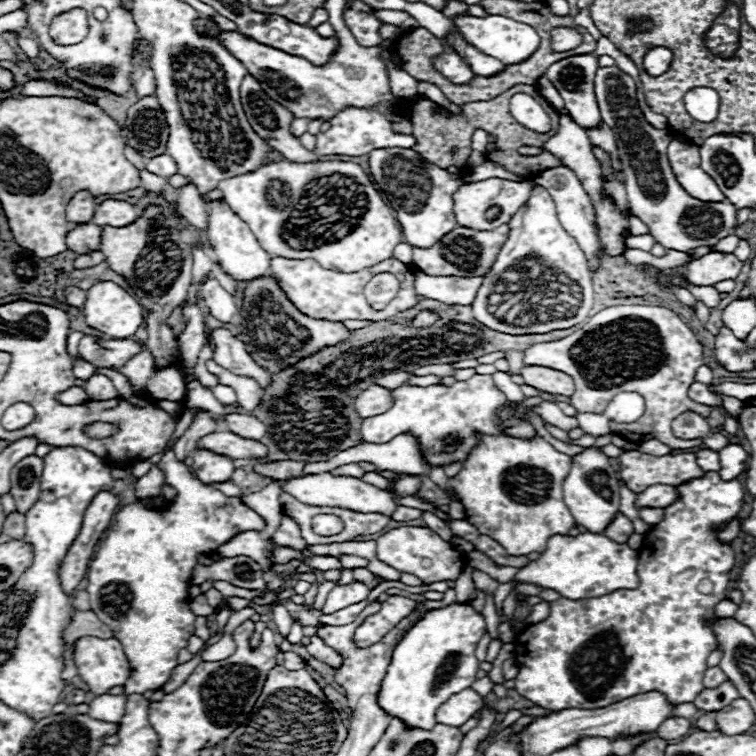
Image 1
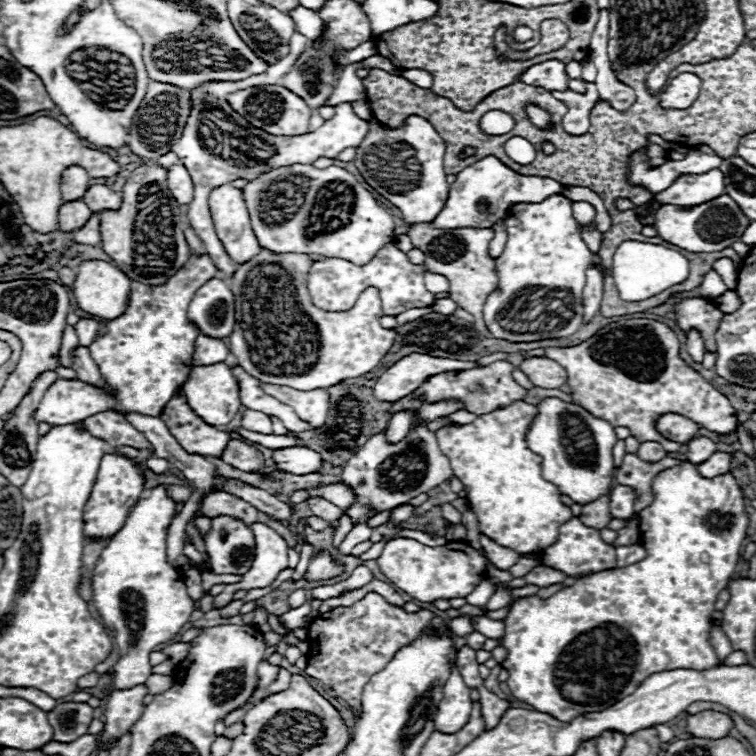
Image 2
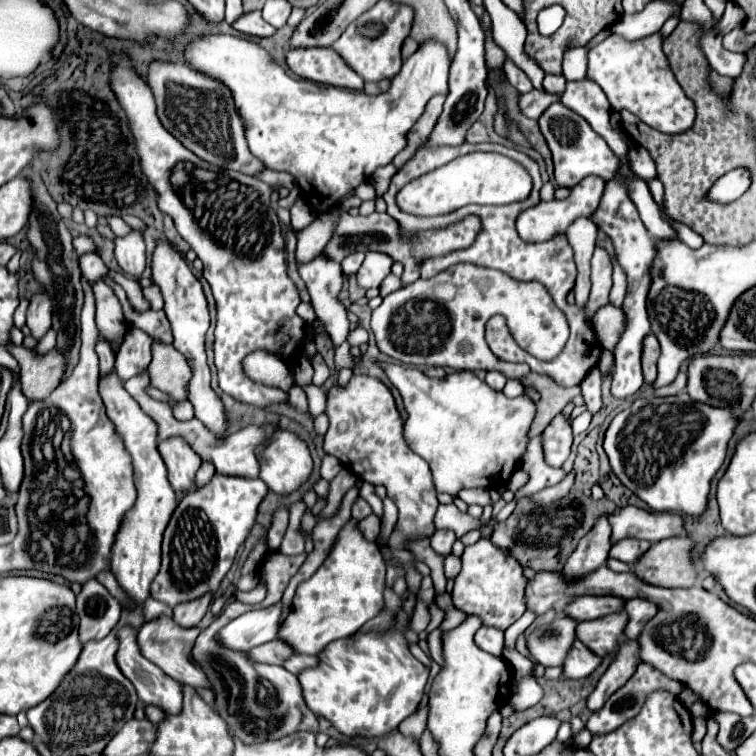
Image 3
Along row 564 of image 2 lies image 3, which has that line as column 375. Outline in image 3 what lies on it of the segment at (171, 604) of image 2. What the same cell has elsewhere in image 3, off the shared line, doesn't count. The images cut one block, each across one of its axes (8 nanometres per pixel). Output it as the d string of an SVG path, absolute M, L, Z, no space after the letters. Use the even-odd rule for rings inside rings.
M208 34L194 38L192 42L186 44L182 62L192 70L206 74L230 88L236 112L244 122L244 134L250 152L264 164L264 168L290 172L300 184L300 188L308 194L312 206L318 212L330 210L338 202L338 198L354 190L360 182L370 180L376 168L390 164L394 156L406 148L406 134L416 124L416 110L418 112L422 110L422 106L418 106L422 104L420 100L424 100L426 104L426 94L428 98L436 94L448 94L448 68L450 68L446 48L430 40L420 50L416 50L408 60L404 60L402 70L398 72L398 76L392 78L390 88L386 92L378 96L368 96L358 90L352 92L334 86L320 86L316 82L302 78L292 78L284 72L280 64L276 64L276 60L270 56L268 50L240 36Z

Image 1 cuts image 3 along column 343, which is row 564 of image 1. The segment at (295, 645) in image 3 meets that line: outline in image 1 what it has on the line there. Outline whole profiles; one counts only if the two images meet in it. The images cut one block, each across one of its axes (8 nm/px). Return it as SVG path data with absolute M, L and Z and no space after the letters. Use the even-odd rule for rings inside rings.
M584 532L578 536L552 536L548 540L548 548L542 556L514 576L522 582L532 582L550 590L560 592L566 598L596 598L602 594L610 594L614 590L632 590L638 588L638 552L628 544L612 542L604 534Z

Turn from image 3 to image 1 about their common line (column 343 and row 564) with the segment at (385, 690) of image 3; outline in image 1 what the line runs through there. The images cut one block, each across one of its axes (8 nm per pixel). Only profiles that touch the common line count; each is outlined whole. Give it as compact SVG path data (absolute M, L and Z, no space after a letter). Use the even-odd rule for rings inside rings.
M706 472L698 480L680 484L678 492L680 498L664 508L664 520L644 536L638 550L638 588L610 592L600 598L554 600L550 602L550 616L544 622L532 624L516 636L514 654L520 670L516 690L524 698L548 710L566 710L604 708L654 690L678 706L694 702L696 694L702 692L702 676L708 668L706 658L716 648L716 638L704 624L704 618L712 616L714 606L726 598L726 586L734 566L732 546L718 544L710 526L738 516L744 502L744 488L738 480L724 482L716 472Z

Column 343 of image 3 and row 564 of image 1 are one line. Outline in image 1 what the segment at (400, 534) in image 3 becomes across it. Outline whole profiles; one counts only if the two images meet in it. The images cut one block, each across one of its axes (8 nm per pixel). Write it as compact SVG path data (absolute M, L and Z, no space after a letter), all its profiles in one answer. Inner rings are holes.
M394 528L378 538L376 544L376 556L380 562L408 574L416 574L422 582L442 582L442 580L456 580L464 566L464 556L452 548L450 542L444 542L436 532L430 528Z

